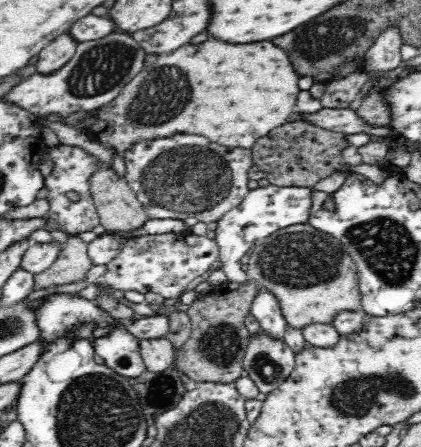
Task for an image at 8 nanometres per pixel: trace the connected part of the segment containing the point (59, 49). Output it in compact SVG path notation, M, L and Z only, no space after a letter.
M67 32L50 42L36 57L34 64L38 74L54 74L75 56L77 48L74 40Z

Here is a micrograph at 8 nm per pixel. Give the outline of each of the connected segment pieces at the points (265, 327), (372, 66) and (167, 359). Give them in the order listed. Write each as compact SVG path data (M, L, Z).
M260 289L251 302L251 313L260 323L261 330L270 334L270 337L282 339L287 325L282 314L278 298L268 289Z
M398 25L387 26L366 52L364 68L382 73L398 68L403 62L400 55L402 44L402 31L398 29Z
M168 338L141 339L140 354L146 370L160 374L175 364L176 348Z

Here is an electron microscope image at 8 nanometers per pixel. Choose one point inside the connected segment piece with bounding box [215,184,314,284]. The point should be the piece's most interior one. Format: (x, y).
(263, 211)

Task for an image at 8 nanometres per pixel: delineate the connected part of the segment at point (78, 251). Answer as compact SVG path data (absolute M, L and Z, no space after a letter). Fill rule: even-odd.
M70 235L52 266L38 274L33 274L33 290L76 282L84 278L92 265L87 253L87 244L82 243L76 235Z

